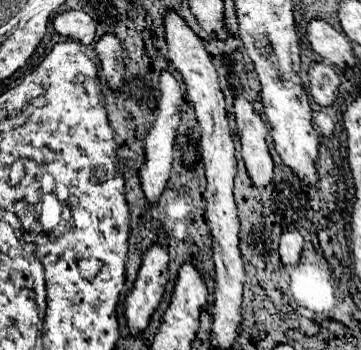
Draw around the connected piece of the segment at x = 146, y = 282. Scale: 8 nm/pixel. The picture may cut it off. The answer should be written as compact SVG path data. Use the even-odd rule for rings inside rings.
M153 244L145 250L141 270L137 274L133 292L127 296L127 324L131 334L141 334L149 324L151 314L165 294L169 280L169 254L161 244Z

